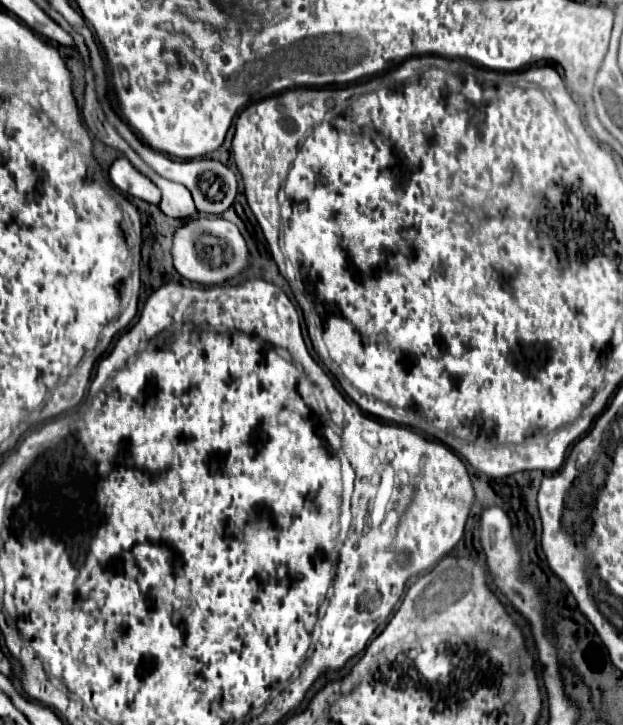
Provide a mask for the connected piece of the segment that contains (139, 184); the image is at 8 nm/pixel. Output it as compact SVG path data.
M118 158L110 166L110 180L116 188L120 188L124 194L130 194L134 198L140 198L150 204L160 202L160 190L156 190L156 184L150 184L150 180L140 174L128 158Z

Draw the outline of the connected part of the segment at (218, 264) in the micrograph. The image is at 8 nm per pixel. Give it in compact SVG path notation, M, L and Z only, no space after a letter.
M198 216L176 230L172 256L174 268L180 276L204 286L224 284L248 266L248 246L240 230L220 216Z

